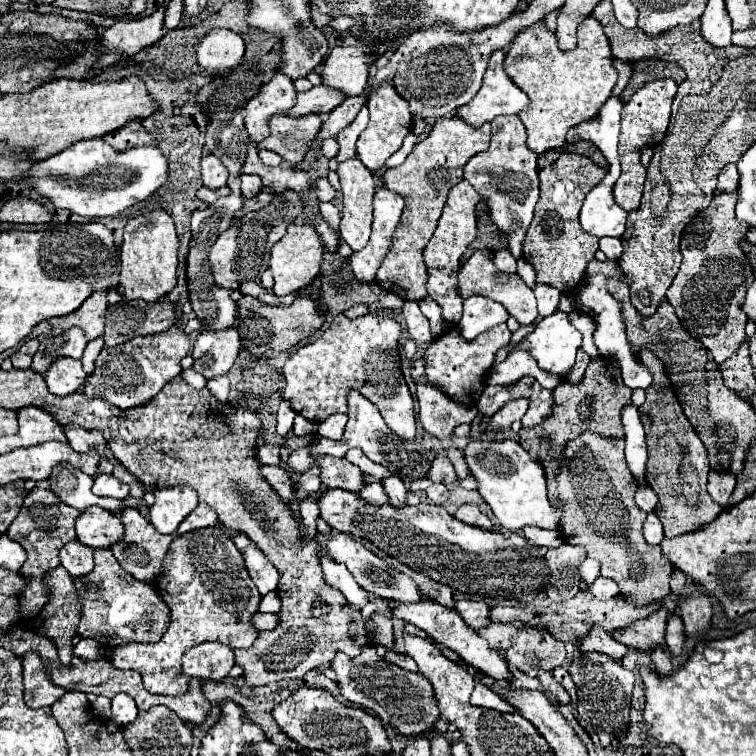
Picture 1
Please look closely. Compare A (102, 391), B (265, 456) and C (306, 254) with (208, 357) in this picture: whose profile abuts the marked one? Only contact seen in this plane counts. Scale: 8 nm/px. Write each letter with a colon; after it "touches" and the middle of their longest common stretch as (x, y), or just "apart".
A: touches (191, 345)
B: apart
C: apart

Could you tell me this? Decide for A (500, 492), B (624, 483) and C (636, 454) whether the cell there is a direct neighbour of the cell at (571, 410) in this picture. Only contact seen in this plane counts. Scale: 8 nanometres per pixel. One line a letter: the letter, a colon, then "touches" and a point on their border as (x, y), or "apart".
A: touches (528, 454)
B: touches (567, 444)
C: touches (620, 418)

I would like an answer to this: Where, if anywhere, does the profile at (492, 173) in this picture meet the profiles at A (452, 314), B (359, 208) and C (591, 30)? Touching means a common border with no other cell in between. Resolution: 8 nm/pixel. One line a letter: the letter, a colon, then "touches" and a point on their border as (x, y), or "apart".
A: touches (473, 188)
B: apart
C: touches (526, 135)

